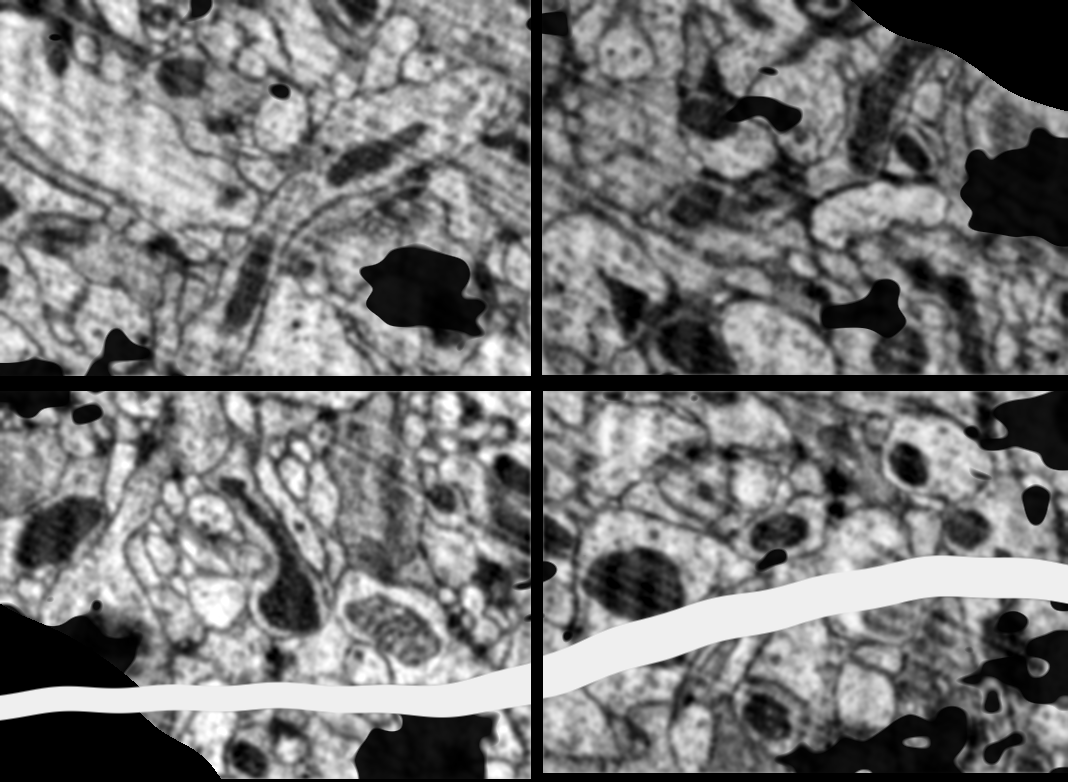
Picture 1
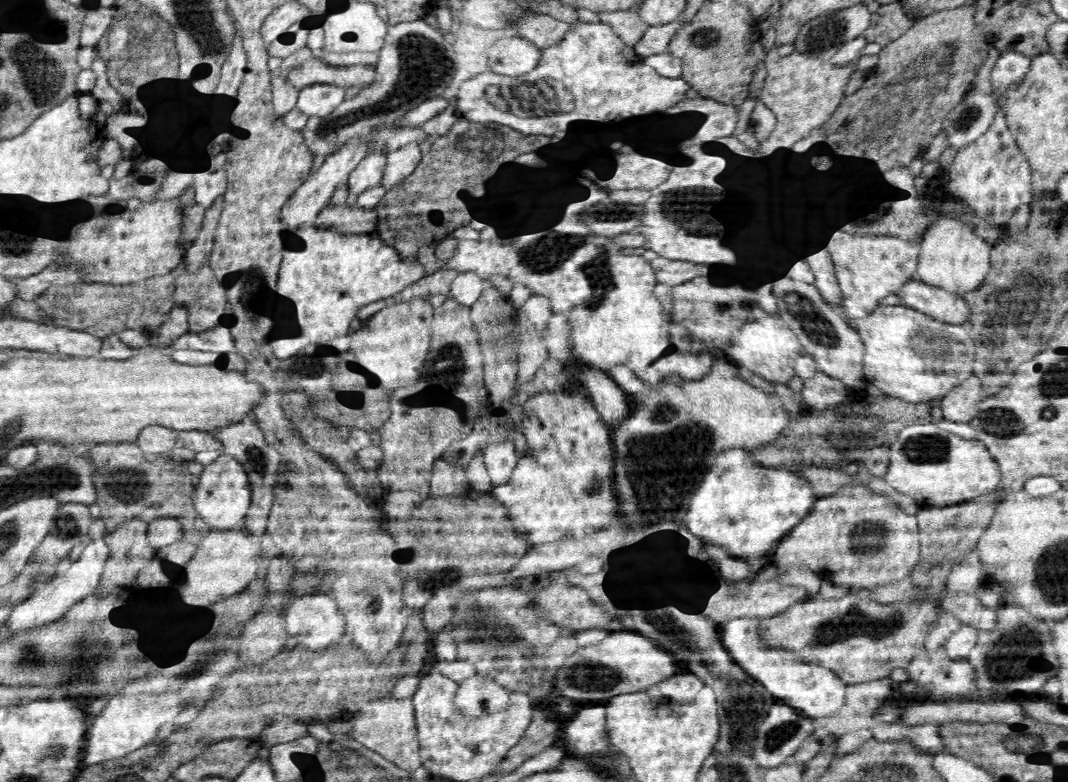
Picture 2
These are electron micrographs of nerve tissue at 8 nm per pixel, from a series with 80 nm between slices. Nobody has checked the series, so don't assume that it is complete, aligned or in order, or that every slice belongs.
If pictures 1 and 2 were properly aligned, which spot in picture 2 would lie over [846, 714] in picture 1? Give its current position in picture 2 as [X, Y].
[941, 241]

